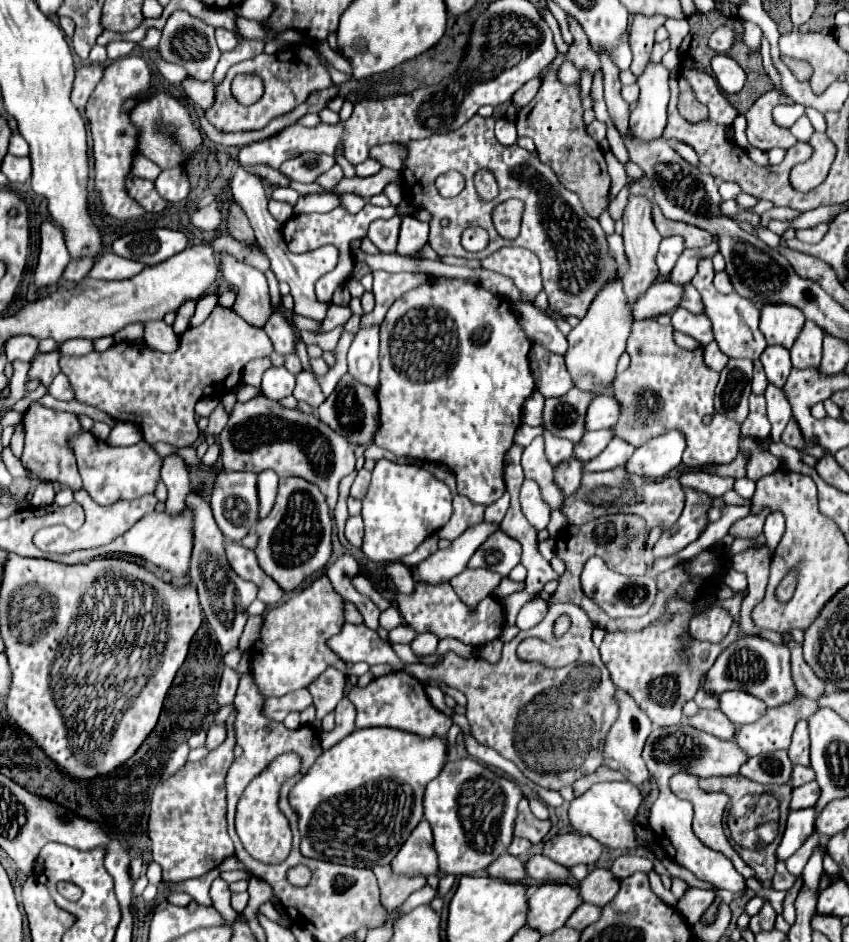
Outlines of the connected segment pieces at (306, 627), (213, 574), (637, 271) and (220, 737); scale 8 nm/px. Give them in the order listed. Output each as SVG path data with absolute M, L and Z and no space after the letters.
M325 574L313 580L307 588L295 592L287 602L269 608L261 636L251 650L251 676L261 696L285 696L289 692L305 688L331 664L345 672L345 662L341 662L325 644L329 636L339 632L341 624L341 596L335 592Z
M191 492L187 496L185 504L189 504L189 508L195 514L195 544L193 544L189 576L197 584L201 608L207 616L207 622L211 624L211 628L215 632L215 638L221 646L221 652L227 654L227 652L235 650L237 644L239 644L241 632L243 632L245 622L247 622L247 608L257 598L257 586L253 582L241 580L231 570L231 566L225 558L225 550L223 550L223 540L225 538L223 538L221 530L217 528L217 524L213 520L209 502L203 496L197 496L195 492Z
M629 194L629 202L623 212L623 234L621 234L623 246L625 246L625 256L627 256L627 272L623 274L623 286L625 286L629 304L633 304L633 300L637 300L637 296L641 296L641 292L647 292L649 286L659 276L655 256L657 256L659 242L661 242L661 234L657 232L657 228L653 224L651 212L653 212L653 202L647 196Z
M219 724L219 726L211 726L209 728L209 732L207 732L207 740L205 740L205 748L209 748L209 750L213 750L213 748L217 748L223 740L225 740L225 736L227 736L227 730L225 730L225 724Z

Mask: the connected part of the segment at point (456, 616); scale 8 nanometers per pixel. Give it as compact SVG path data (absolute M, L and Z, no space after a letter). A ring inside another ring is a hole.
M419 580L415 582L415 588L411 594L395 592L395 602L401 616L415 632L433 632L439 638L457 638L465 644L479 646L493 638L499 638L503 630L503 606L493 596L487 596L473 612L469 612L469 608L461 604L459 596L455 594L449 582L425 584L423 580Z

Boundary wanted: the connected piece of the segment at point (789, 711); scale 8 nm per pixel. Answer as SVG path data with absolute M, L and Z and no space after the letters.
M799 696L791 704L767 710L767 714L755 724L737 726L737 736L733 736L733 742L747 756L757 756L761 752L773 752L779 748L787 750L795 724L801 718L811 716L815 710L817 710L815 700Z

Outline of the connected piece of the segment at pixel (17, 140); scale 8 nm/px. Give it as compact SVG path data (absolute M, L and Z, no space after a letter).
M13 134L9 144L9 154L13 156L29 156L29 146L25 144L25 138L21 134Z

